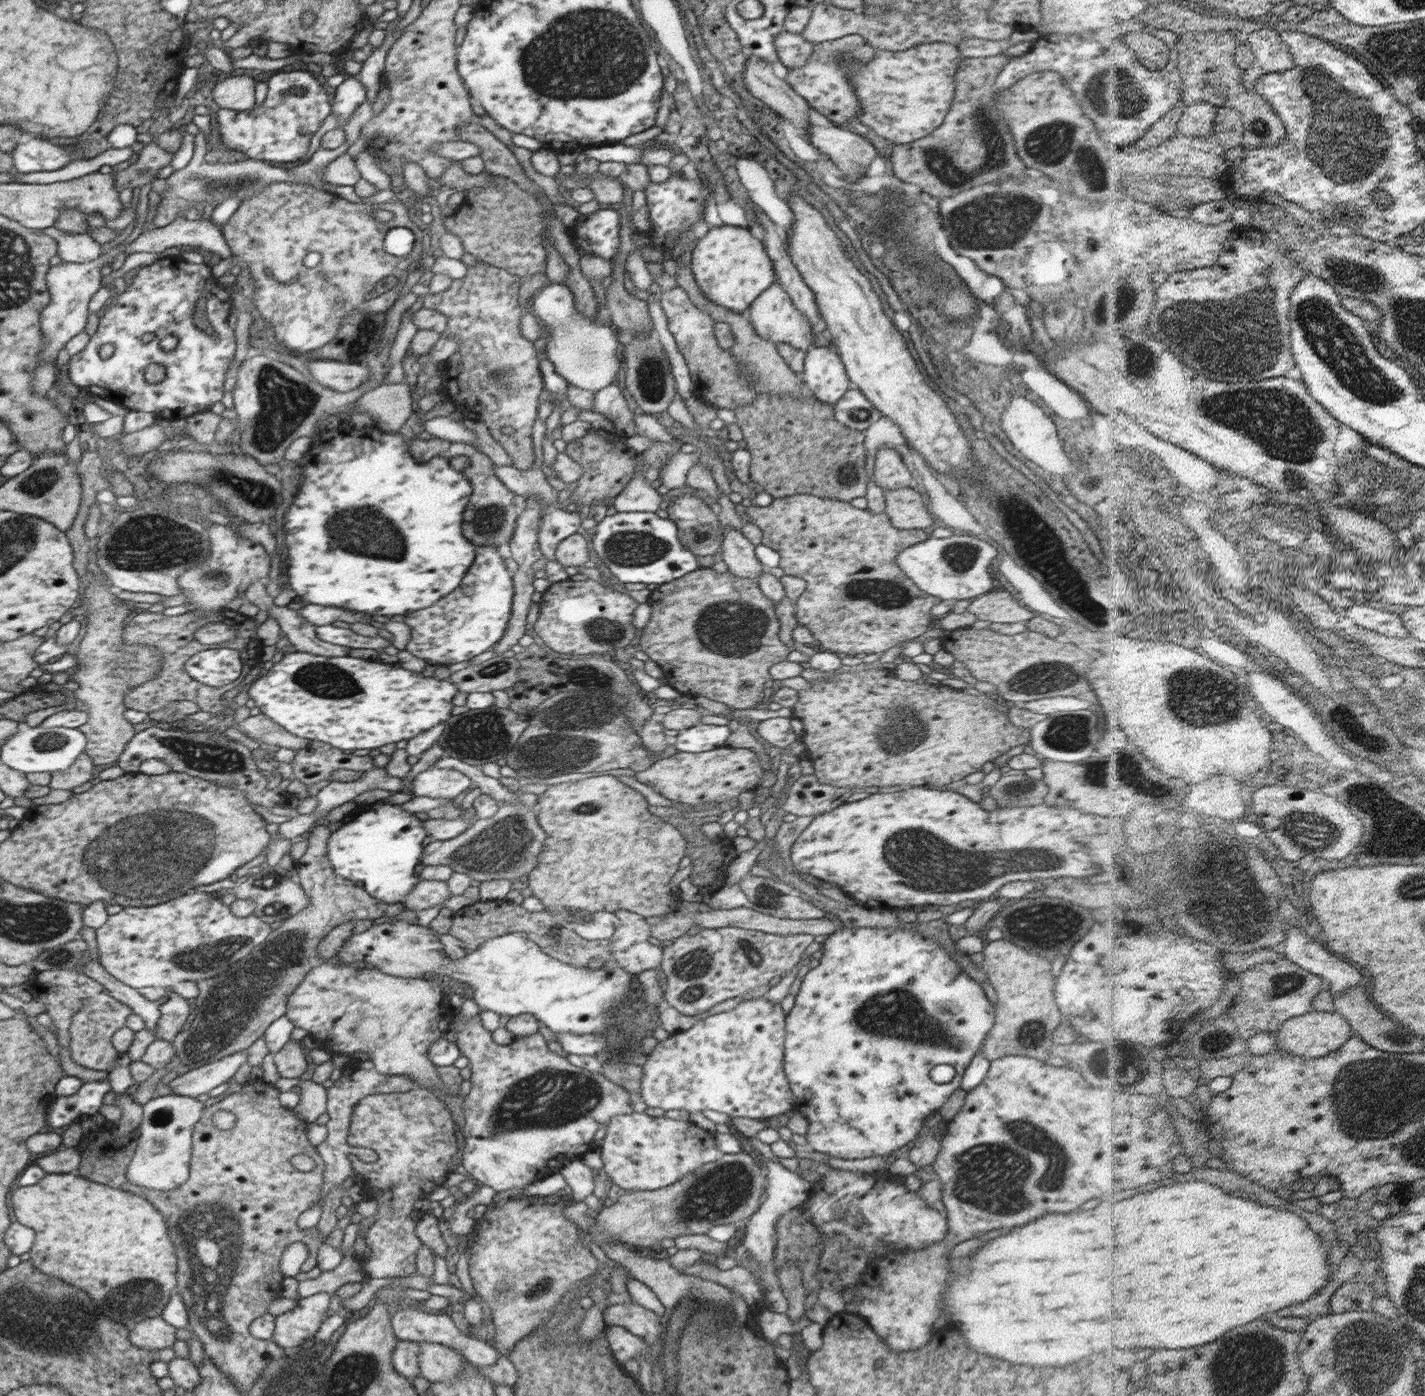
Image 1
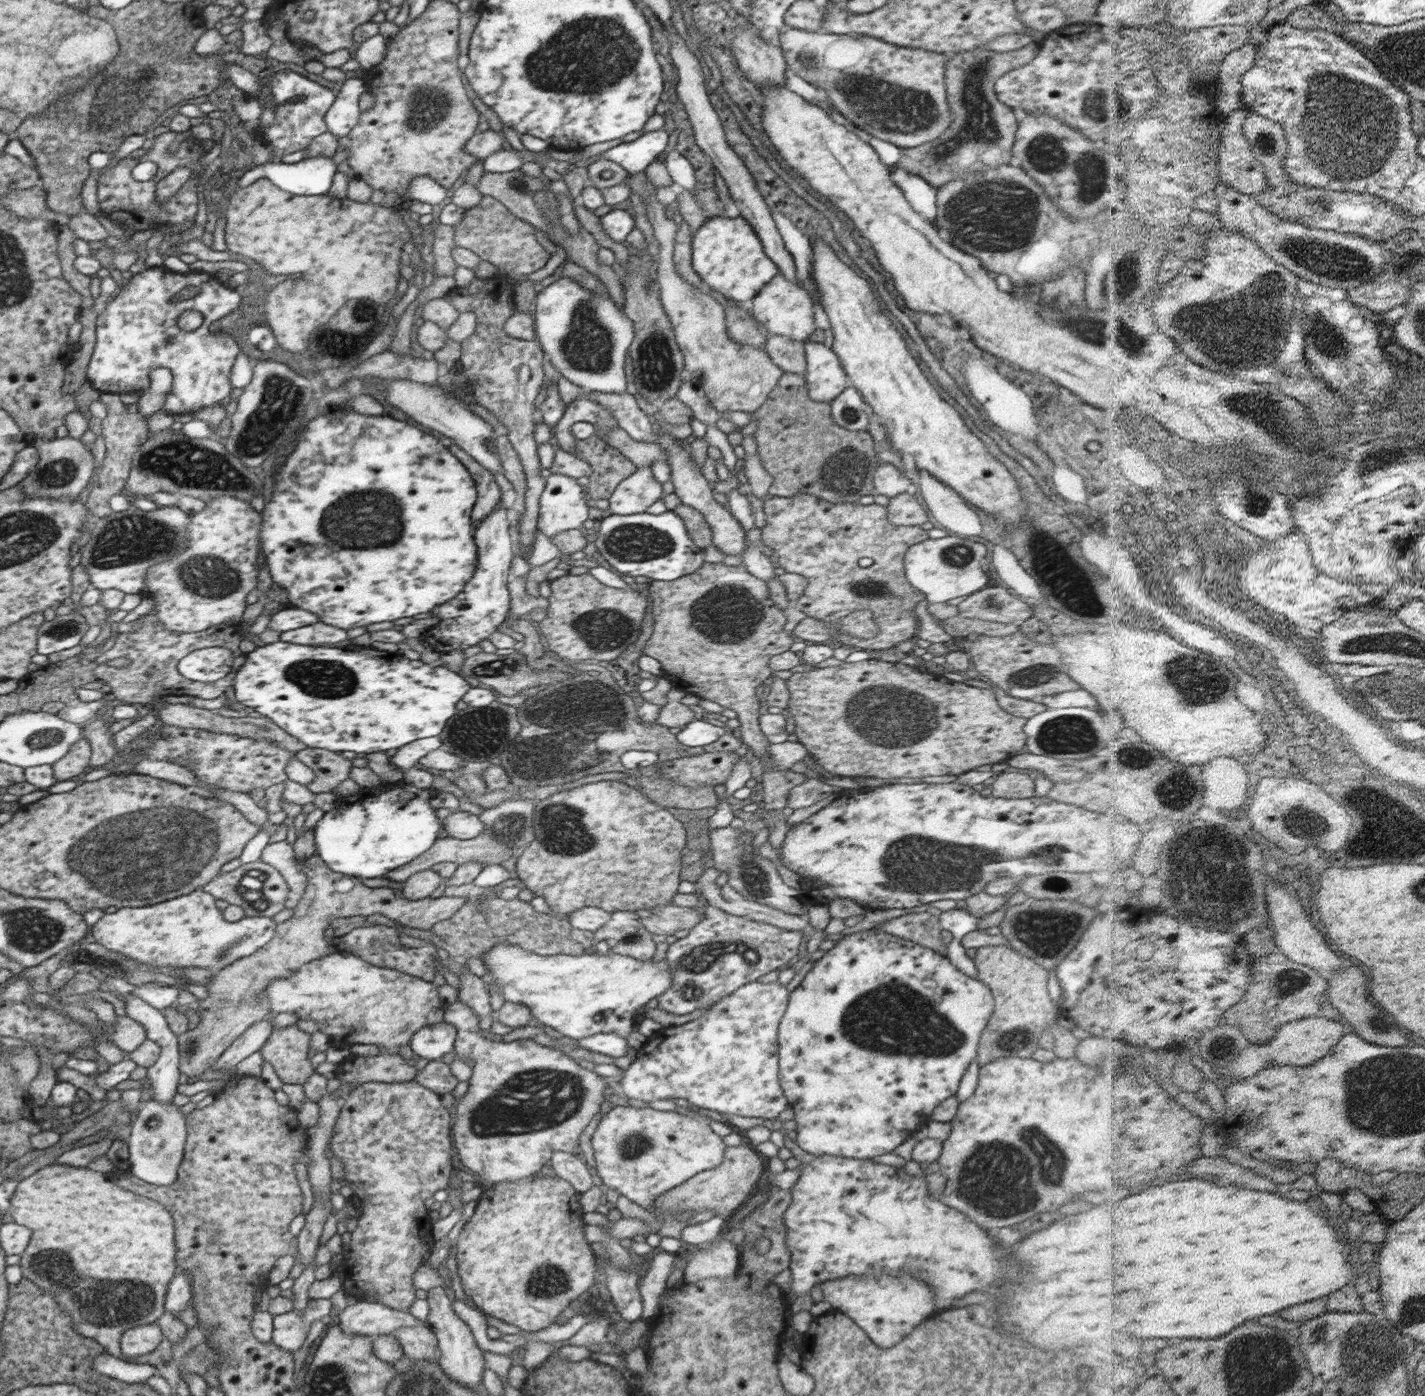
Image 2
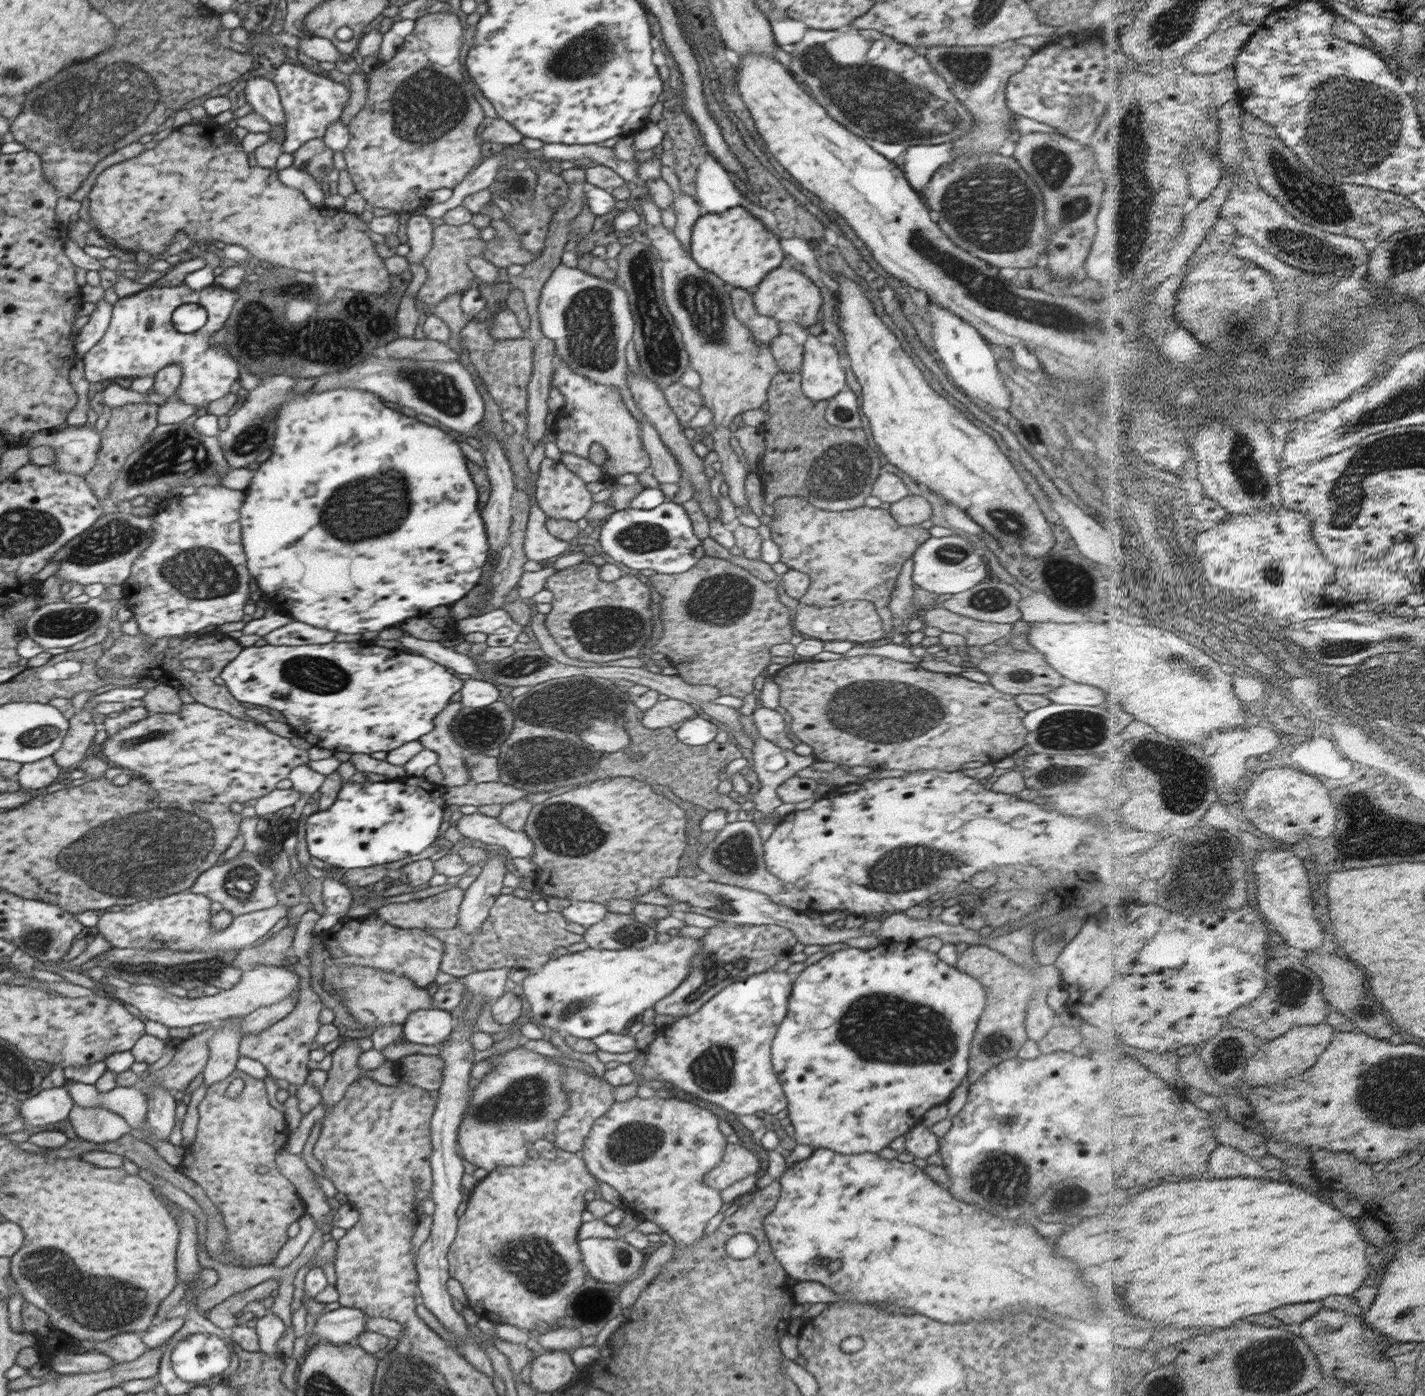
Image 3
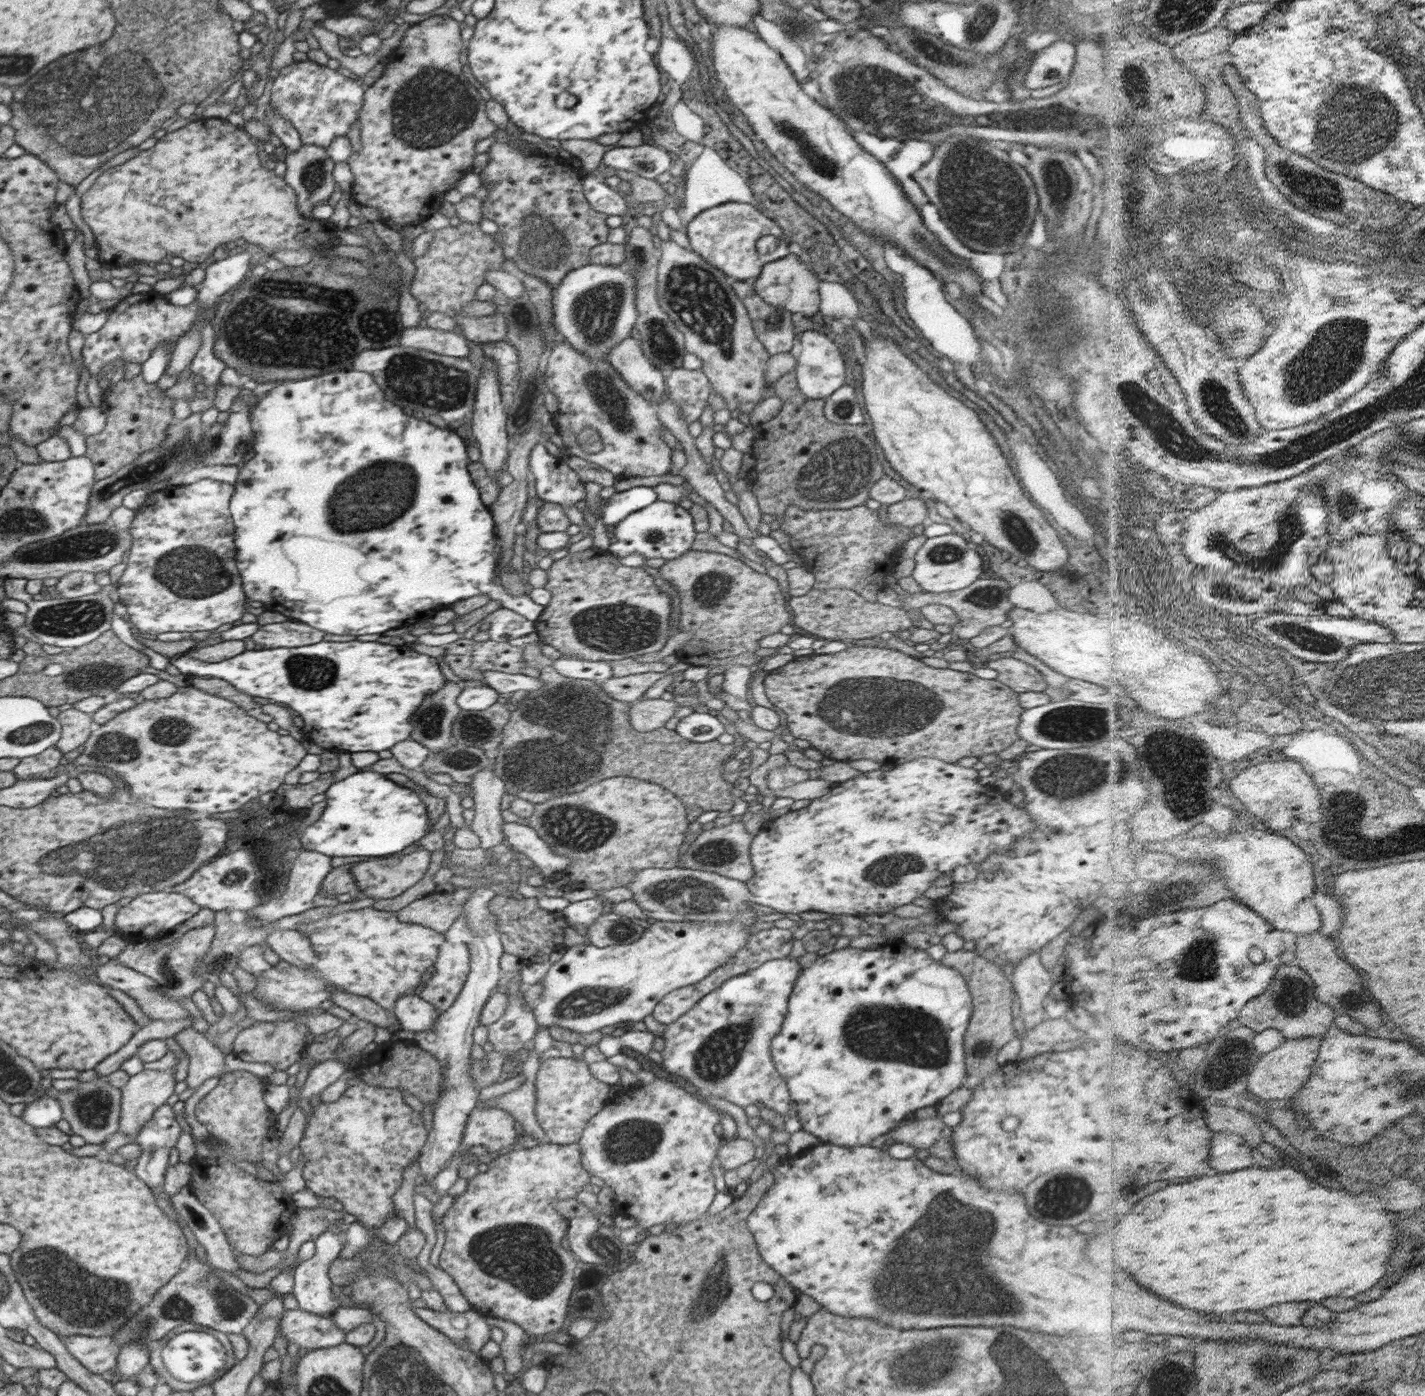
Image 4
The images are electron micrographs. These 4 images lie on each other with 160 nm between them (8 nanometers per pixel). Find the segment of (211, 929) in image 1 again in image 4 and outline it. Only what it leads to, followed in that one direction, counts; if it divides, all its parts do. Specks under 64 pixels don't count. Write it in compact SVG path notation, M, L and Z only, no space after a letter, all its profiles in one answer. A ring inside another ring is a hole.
M300 850L300 853L290 868L286 891L278 898L272 898L268 903L258 905L251 909L249 916L251 916L253 920L257 920L257 922L271 923L280 920L280 918L284 918L284 916L300 914L300 912L306 912L306 910L314 908L312 900L314 900L316 894L319 894L319 888L323 880L332 870L332 858L318 852ZM171 890L147 892L146 894L136 895L128 905L118 909L114 930L123 939L133 942L146 930L154 928L154 936L157 938L159 933L170 931L174 926L178 926L178 924L190 920L192 916L196 916L200 909L201 906L198 903L190 900L188 895L179 892L172 892Z

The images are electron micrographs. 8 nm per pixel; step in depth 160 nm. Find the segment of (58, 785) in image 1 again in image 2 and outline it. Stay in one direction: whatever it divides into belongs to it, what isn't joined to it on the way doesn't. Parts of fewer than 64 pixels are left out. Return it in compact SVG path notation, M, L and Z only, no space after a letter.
M82 738L74 747L70 748L64 759L54 763L53 772L56 781L74 780L76 777L90 770L91 747L86 739Z

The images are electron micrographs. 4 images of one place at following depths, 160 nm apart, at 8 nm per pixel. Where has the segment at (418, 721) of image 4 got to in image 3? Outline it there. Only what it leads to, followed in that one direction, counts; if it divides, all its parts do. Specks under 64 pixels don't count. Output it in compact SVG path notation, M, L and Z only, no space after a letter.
M450 701L444 711L436 714L436 719L432 721L434 728L418 739L424 749L432 750L438 756L437 765L444 773L441 783L444 789L471 783L469 769L464 766L464 748L456 744L448 728L462 708L460 702Z

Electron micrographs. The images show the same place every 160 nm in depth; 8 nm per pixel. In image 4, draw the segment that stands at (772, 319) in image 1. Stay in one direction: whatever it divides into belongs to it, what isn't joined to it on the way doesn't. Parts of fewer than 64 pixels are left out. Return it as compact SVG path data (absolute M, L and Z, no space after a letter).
M794 254L767 263L756 280L753 280L757 295L776 308L802 313L805 317L813 317L819 312L821 298L819 295L820 279L814 273L811 264L804 264Z

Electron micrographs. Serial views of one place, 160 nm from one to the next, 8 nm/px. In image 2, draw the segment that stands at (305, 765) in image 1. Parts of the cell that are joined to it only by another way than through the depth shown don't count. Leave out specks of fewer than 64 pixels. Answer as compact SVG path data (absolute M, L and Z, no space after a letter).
M306 747L295 752L295 757L314 771L314 780L308 784L308 790L314 794L334 793L334 790L349 778L352 762L340 753L322 748Z

